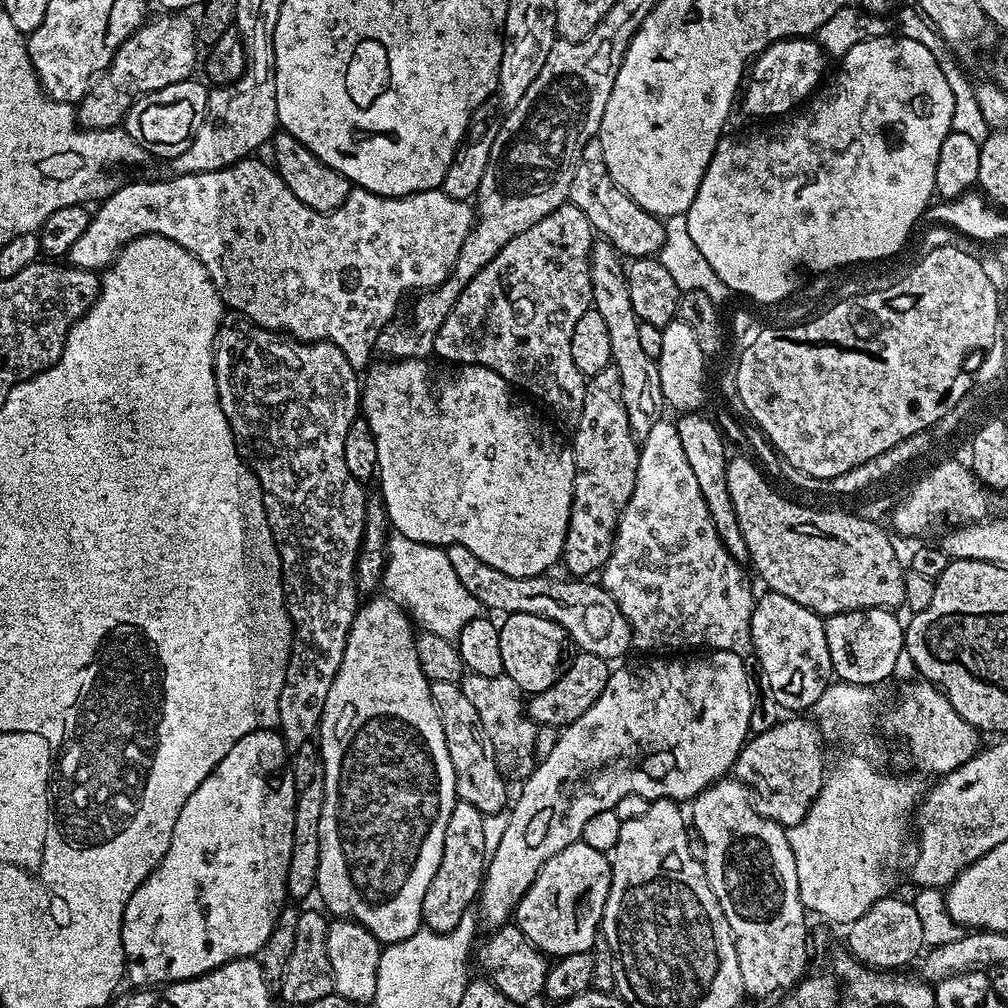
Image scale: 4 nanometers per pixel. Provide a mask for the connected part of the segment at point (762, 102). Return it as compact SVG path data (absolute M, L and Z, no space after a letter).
M816 38L775 40L771 46L765 48L751 61L750 71L747 73L746 83L742 88L742 104L744 100L745 110L752 116L787 117L793 110L799 109L821 87L825 79L824 67L828 63L830 63L829 57Z

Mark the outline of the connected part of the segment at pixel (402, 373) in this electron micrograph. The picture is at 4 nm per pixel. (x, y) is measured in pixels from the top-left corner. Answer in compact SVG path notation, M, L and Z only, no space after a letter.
M424 358L414 360L393 360L373 363L367 369L368 377L363 377L360 393L362 418L370 426L374 434L374 446L378 446L378 462L376 470L380 480L380 492L384 509L388 511L389 525L395 531L410 538L414 542L447 546L457 544L466 546L470 554L478 554L482 562L494 566L494 570L502 570L502 574L511 576L543 576L564 554L564 539L570 518L572 505L572 487L576 477L576 459L572 457L572 449L556 437L556 432L536 413L537 405L529 402L508 381L503 380L494 370L481 364L458 364L449 367L449 372L439 372L428 365Z

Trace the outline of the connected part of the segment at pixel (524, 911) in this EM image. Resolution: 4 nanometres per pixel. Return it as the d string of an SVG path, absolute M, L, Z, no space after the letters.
M583 842L566 846L566 850L558 850L558 854L538 870L534 882L516 903L514 923L545 957L592 952L601 931L611 881L612 861L605 853Z

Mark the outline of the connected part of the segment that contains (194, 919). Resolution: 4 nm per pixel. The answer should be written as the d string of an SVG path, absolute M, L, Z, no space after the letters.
M261 726L258 730L238 738L238 742L234 742L234 746L226 750L226 758L222 758L222 762L218 762L218 766L214 766L212 773L196 787L194 794L186 798L186 806L182 806L172 827L172 837L162 862L158 862L155 870L140 883L138 890L130 894L130 902L126 902L126 910L122 918L122 946L127 983L132 983L132 986L137 989L143 990L149 986L163 986L179 980L198 978L231 960L255 957L266 942L266 938L270 938L270 930L274 930L286 900L286 870L290 866L292 853L292 827L296 813L297 793L292 787L291 779L286 778L284 740L281 739L279 731L269 728Z

